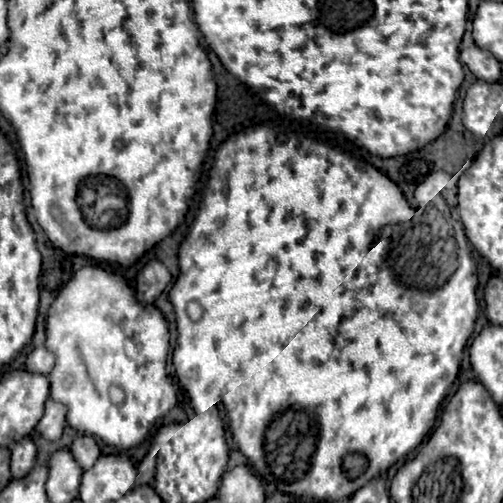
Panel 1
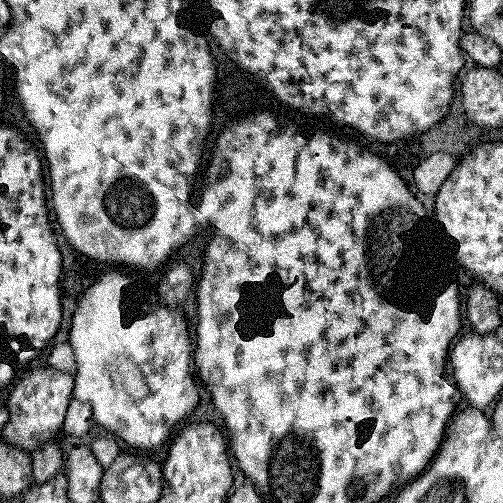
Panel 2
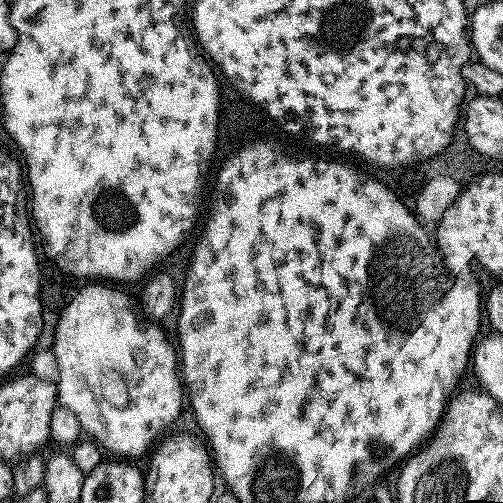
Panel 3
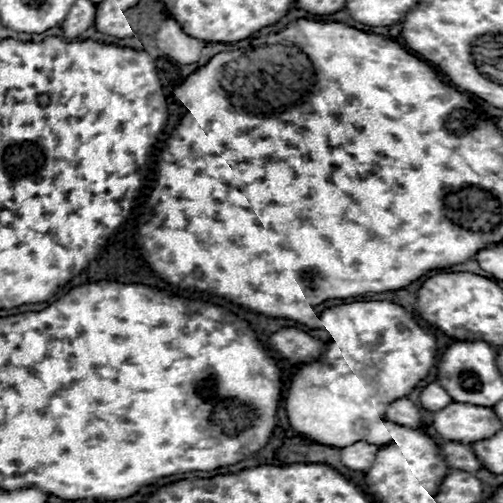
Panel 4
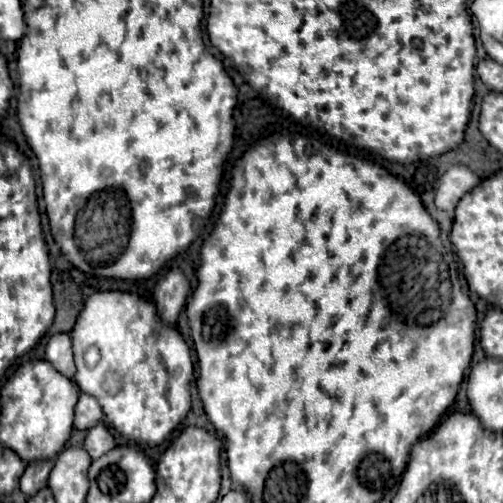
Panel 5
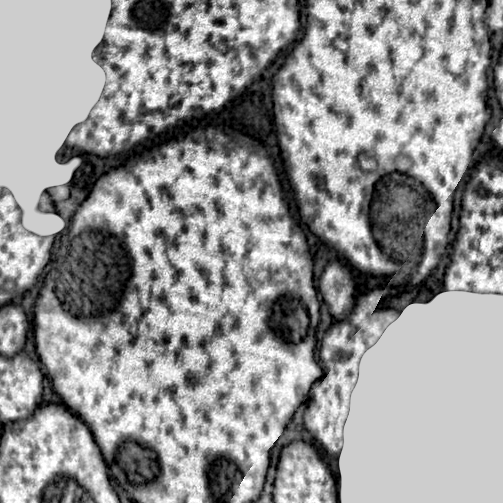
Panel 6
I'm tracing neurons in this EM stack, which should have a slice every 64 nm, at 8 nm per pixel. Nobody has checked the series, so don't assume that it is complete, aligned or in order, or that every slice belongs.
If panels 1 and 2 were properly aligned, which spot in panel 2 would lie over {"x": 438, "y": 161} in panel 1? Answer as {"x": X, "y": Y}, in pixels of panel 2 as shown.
{"x": 437, "y": 141}

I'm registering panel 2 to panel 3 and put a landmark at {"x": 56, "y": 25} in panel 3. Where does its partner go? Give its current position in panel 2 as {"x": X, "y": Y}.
{"x": 54, "y": 1}

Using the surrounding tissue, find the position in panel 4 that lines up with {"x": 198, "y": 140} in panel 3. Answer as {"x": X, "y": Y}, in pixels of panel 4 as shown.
{"x": 132, "y": 306}

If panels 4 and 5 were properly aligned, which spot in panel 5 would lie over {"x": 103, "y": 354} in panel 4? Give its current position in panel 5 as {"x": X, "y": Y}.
{"x": 159, "y": 96}

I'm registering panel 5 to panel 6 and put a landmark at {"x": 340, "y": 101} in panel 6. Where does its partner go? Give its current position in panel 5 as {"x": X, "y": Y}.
{"x": 170, "y": 113}

